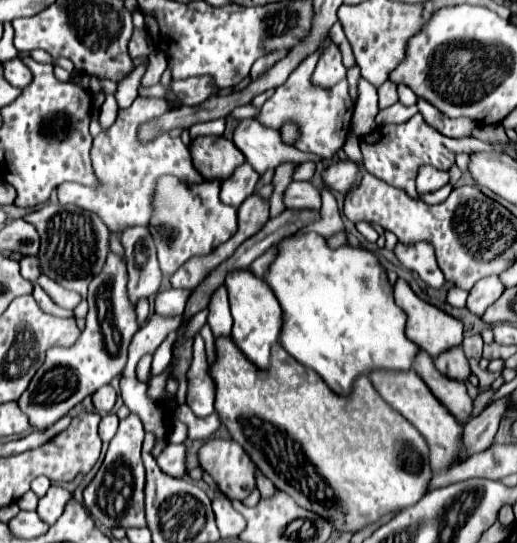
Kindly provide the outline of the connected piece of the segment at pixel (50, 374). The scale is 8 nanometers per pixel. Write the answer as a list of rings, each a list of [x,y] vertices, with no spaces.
[[[107,255],[103,271],[95,275],[89,285],[87,301],[87,325],[81,331],[79,341],[67,349],[49,349],[43,365],[31,379],[27,391],[17,401],[21,413],[27,415],[29,425],[37,431],[51,427],[87,395],[93,395],[99,387],[107,385],[115,375],[123,371],[123,365],[127,363],[127,345],[139,331],[139,323],[135,305],[127,301],[127,267],[119,255]]]

